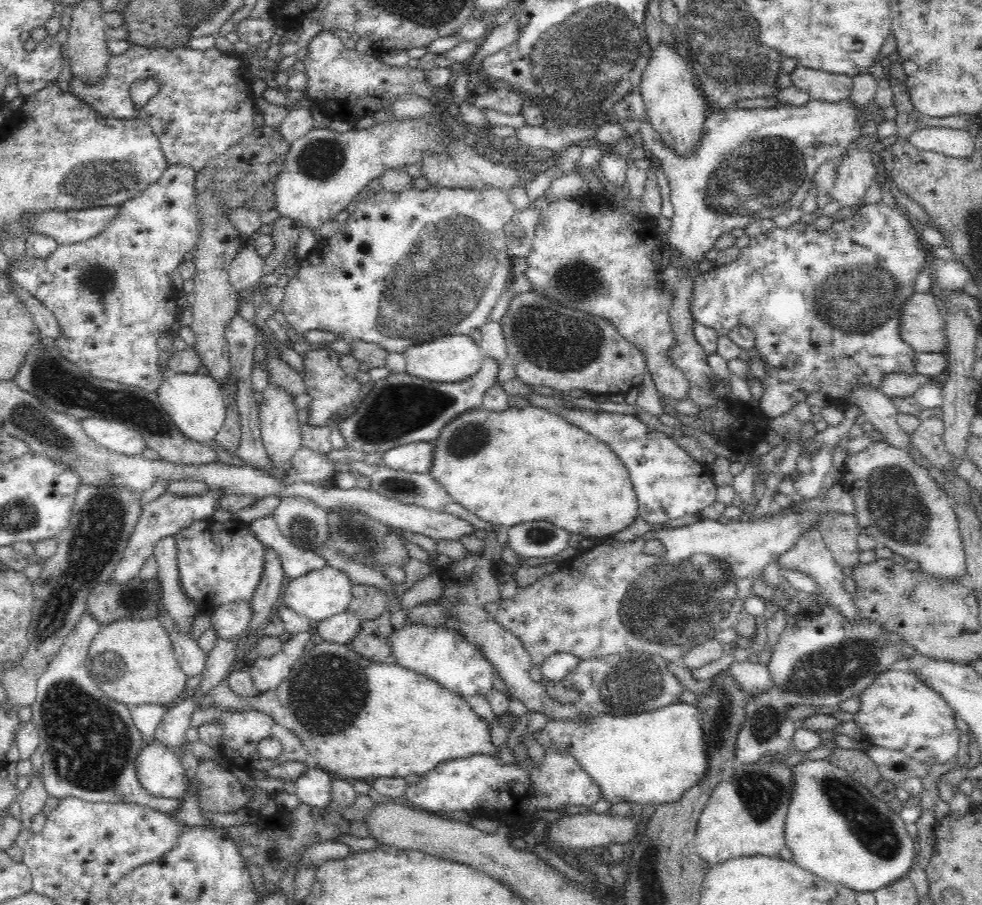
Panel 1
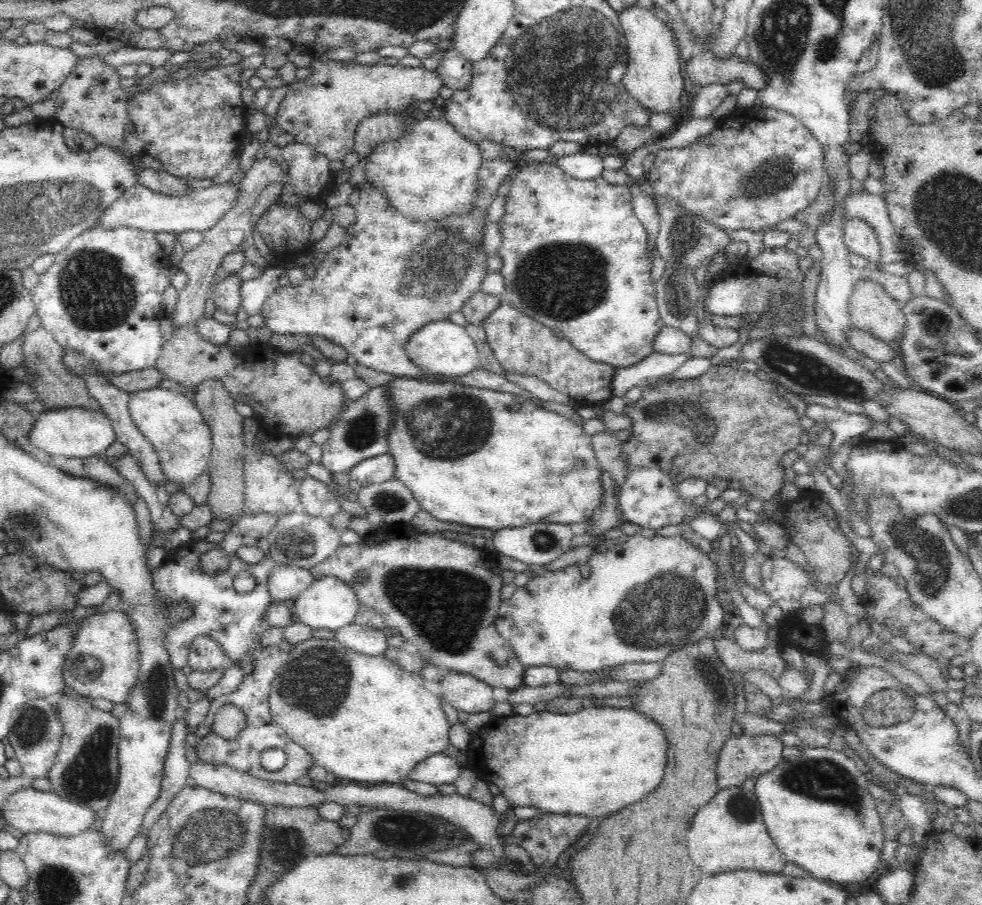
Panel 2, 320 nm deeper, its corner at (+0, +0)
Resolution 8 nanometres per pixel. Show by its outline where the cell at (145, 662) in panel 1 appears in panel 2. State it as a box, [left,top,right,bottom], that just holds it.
[63,610,139,704]

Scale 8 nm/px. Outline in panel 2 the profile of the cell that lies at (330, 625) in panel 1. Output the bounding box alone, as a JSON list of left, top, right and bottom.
[335,624,387,656]

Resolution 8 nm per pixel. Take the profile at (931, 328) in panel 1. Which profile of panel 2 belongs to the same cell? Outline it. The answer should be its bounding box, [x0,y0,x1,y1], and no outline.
[848,278,904,341]

